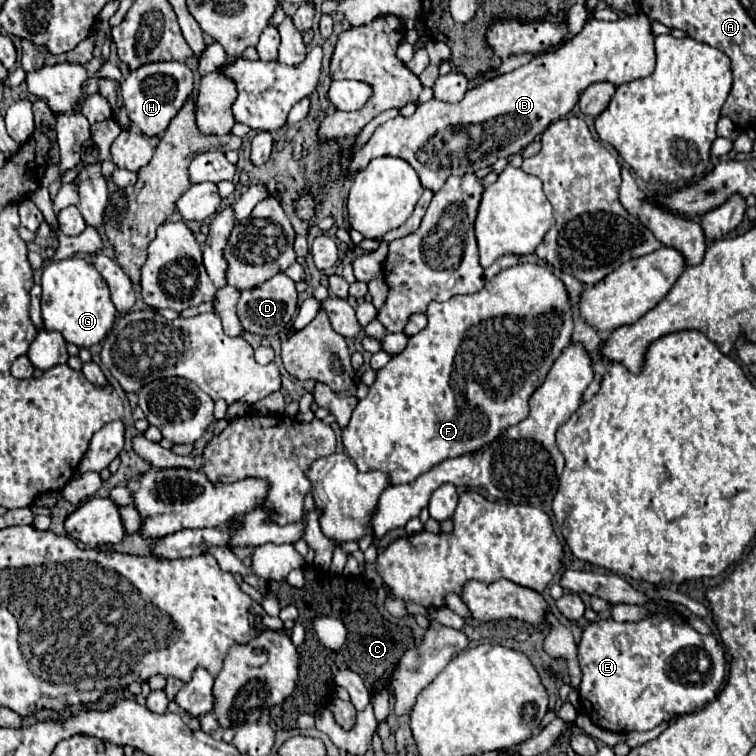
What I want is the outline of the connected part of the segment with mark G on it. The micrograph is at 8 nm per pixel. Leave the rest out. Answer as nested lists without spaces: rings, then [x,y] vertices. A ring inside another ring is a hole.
[[[80,257],[52,261],[42,271],[42,317],[48,331],[58,331],[68,343],[92,347],[108,335],[116,321],[116,307],[110,301],[104,277]]]

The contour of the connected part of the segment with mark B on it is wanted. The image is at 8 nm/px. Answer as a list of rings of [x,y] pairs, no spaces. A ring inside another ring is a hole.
[[[636,13],[614,23],[590,19],[584,29],[554,53],[534,57],[530,63],[492,77],[470,89],[460,103],[430,99],[420,103],[414,115],[394,117],[376,127],[362,149],[344,149],[340,155],[342,177],[362,171],[372,159],[392,155],[408,161],[418,173],[422,187],[434,193],[450,175],[474,173],[494,165],[500,157],[520,153],[544,129],[566,117],[580,93],[598,81],[622,85],[648,77],[654,71],[654,35],[646,15]]]

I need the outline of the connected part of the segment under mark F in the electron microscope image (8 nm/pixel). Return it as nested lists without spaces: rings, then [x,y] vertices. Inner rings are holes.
[[[518,263],[516,267],[508,267],[508,269],[500,271],[478,293],[452,295],[444,303],[432,301],[428,305],[426,315],[428,315],[428,325],[420,333],[412,335],[410,341],[408,341],[408,347],[402,353],[394,355],[378,371],[378,377],[376,377],[374,385],[370,387],[368,395],[362,401],[358,401],[358,405],[356,405],[352,417],[350,417],[350,423],[342,429],[344,449],[350,455],[350,459],[354,461],[354,465],[360,471],[364,471],[364,467],[366,467],[370,471],[378,469],[378,471],[388,473],[392,485],[412,483],[422,473],[430,471],[434,465],[438,465],[444,459],[450,459],[450,457],[456,457],[456,455],[468,455],[468,451],[478,451],[480,447],[486,447],[488,443],[492,443],[492,439],[500,437],[502,431],[506,431],[508,427],[512,427],[512,425],[520,423],[522,419],[526,419],[528,417],[530,395],[536,391],[536,387],[540,387],[540,383],[544,383],[544,379],[546,379],[552,363],[560,355],[562,347],[566,347],[570,343],[570,335],[572,335],[572,329],[574,329],[572,311],[570,311],[570,305],[568,305],[568,293],[564,289],[562,281],[548,267],[542,267],[542,265],[536,265],[536,263]]]

